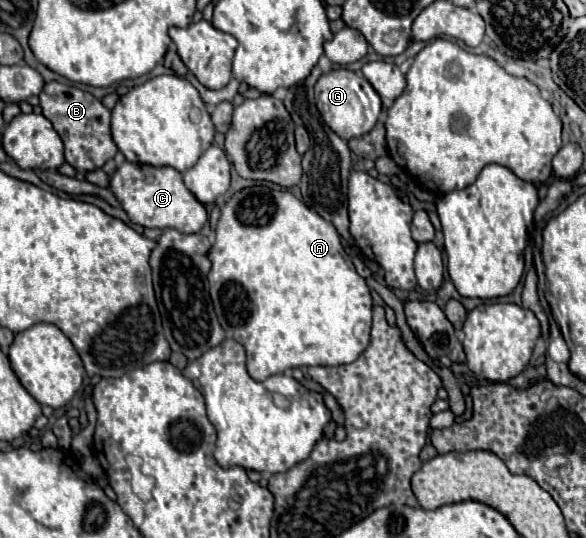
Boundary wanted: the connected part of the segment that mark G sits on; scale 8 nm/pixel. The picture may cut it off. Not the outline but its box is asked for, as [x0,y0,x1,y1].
[316,69,380,139]

